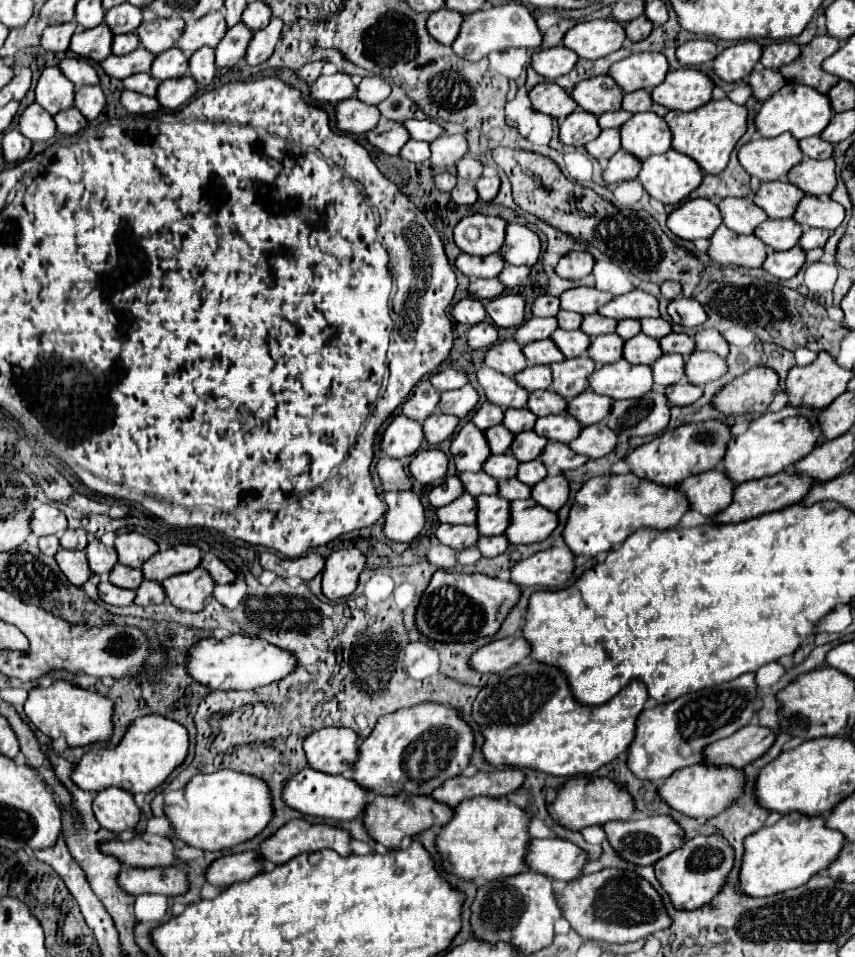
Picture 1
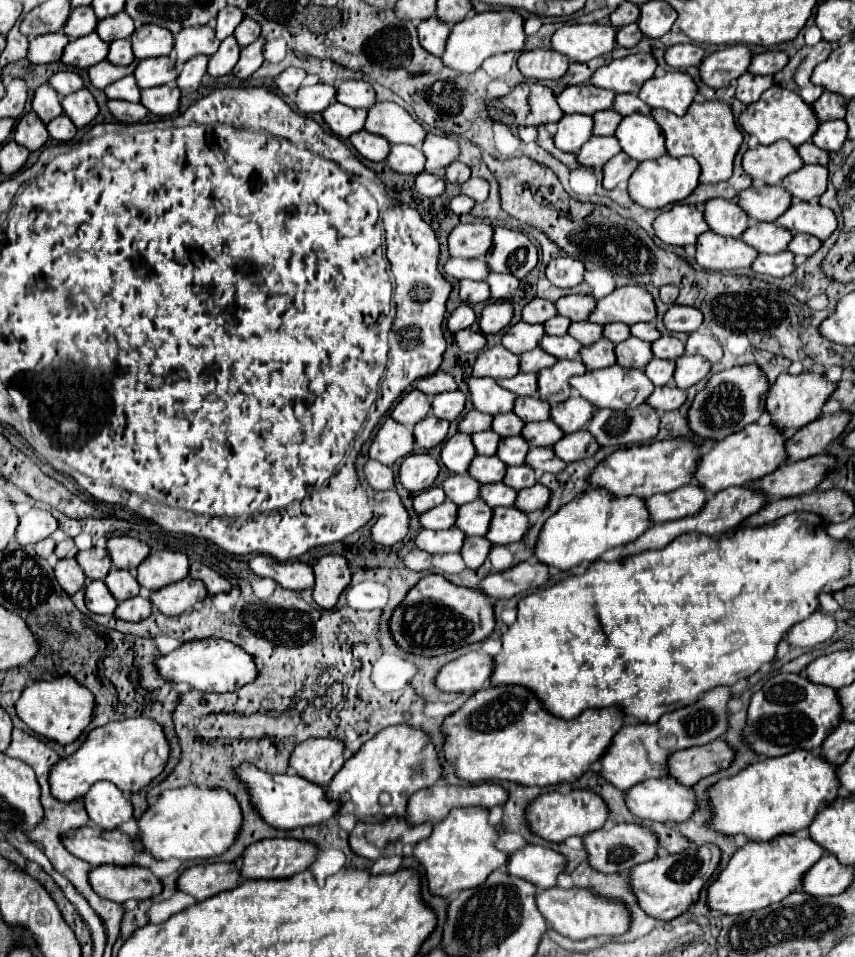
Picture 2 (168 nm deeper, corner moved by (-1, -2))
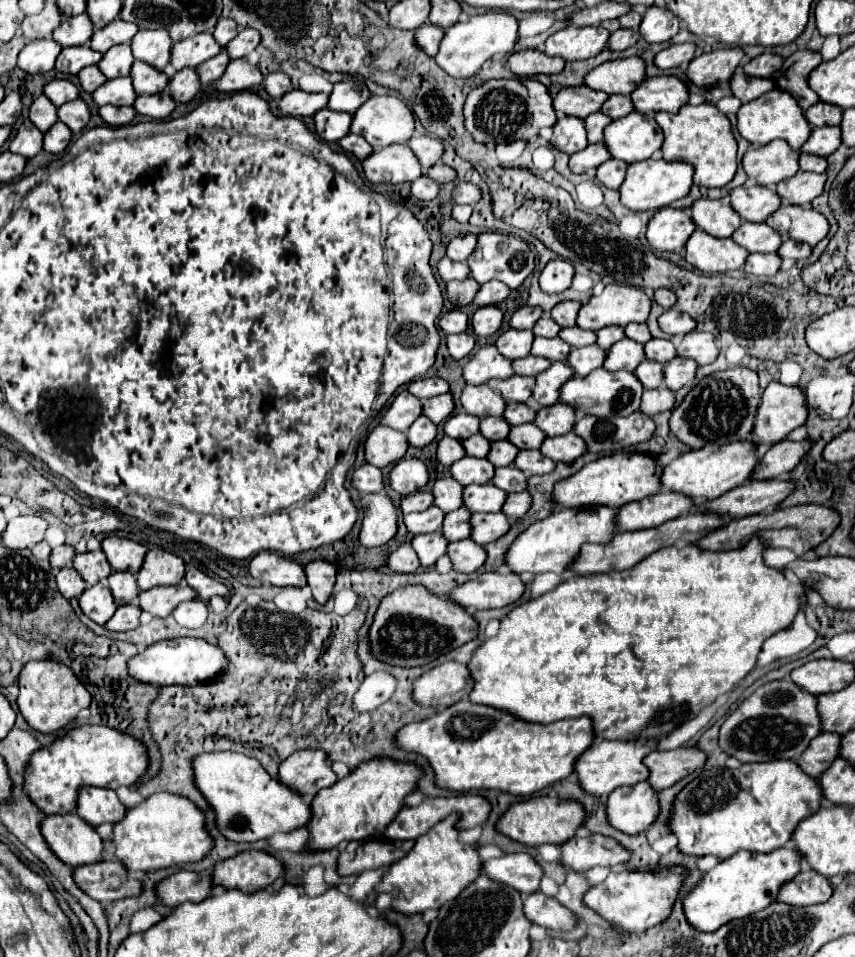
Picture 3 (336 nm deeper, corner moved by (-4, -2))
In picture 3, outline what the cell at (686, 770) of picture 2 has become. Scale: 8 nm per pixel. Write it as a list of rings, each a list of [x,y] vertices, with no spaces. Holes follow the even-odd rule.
[[[682,746],[676,750],[656,750],[644,758],[644,764],[650,770],[648,782],[660,792],[674,786],[694,770],[706,764],[706,752],[698,746]]]

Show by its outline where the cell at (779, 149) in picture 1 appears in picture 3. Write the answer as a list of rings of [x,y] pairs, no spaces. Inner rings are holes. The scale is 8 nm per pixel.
[[[772,140],[764,146],[752,146],[742,158],[742,166],[748,178],[754,178],[760,186],[774,188],[780,180],[794,176],[798,168],[798,152],[788,148],[784,140]]]

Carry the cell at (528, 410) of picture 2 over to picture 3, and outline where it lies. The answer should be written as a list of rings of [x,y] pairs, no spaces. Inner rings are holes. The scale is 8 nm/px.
[[[508,402],[506,412],[504,412],[504,418],[506,418],[512,426],[518,426],[518,424],[536,420],[536,410],[530,408],[530,406],[526,406],[526,404],[522,404],[522,402]]]

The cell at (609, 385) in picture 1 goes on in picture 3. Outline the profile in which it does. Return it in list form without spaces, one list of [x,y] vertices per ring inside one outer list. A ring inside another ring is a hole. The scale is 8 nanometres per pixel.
[[[596,368],[594,372],[590,372],[584,378],[580,378],[580,376],[570,378],[560,388],[560,400],[574,406],[576,410],[580,410],[584,414],[592,414],[592,416],[604,416],[604,418],[630,416],[632,412],[636,412],[640,408],[642,392],[644,392],[644,386],[640,384],[640,380],[636,380],[636,374],[626,372],[626,370],[610,372],[606,368]]]

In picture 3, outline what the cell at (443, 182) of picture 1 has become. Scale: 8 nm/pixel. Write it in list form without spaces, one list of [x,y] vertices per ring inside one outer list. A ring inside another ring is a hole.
[[[422,174],[418,180],[412,182],[410,192],[418,200],[434,200],[438,196],[438,184],[436,184],[436,180],[428,180],[428,176]]]

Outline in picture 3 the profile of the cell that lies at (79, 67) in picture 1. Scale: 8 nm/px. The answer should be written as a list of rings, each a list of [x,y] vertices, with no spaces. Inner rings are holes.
[[[52,80],[52,82],[46,84],[44,94],[46,94],[56,106],[62,106],[64,102],[76,100],[76,98],[80,96],[80,90],[78,90],[78,86],[74,86],[70,80]]]

